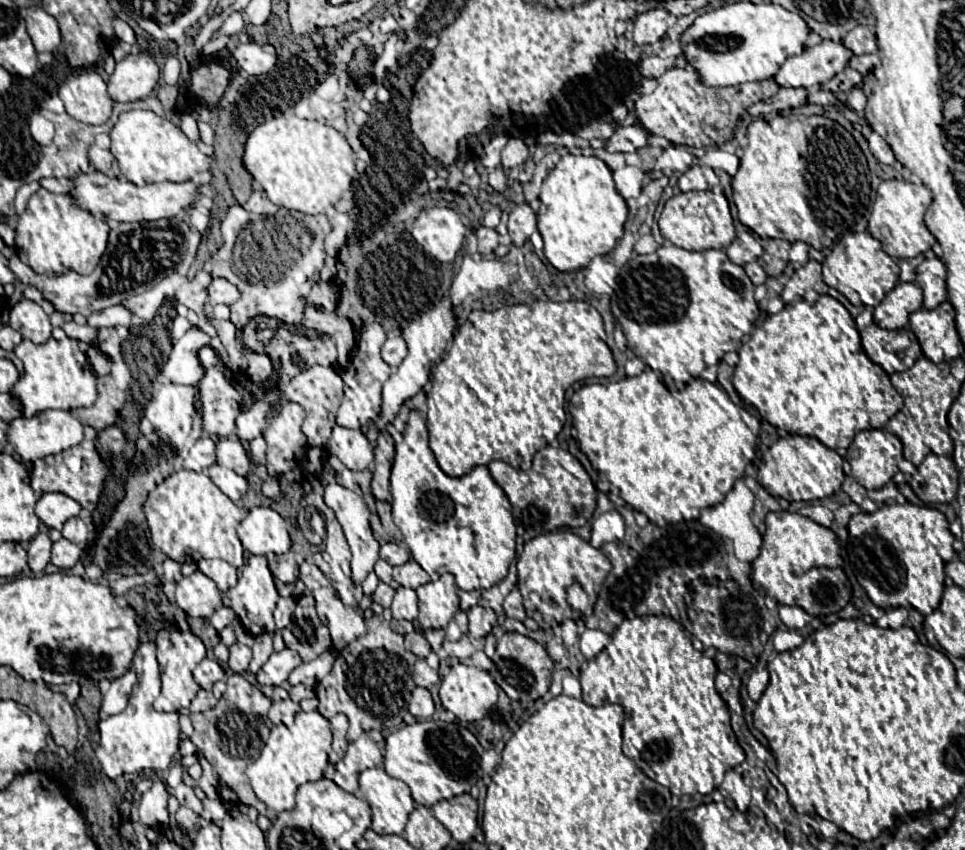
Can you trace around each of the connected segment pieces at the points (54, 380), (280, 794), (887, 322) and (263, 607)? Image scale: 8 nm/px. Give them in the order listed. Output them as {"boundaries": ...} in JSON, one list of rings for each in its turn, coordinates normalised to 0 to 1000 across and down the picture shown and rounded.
{"boundaries":[[[[53,398],[47,405],[34,405],[32,400],[24,400],[16,409],[16,416],[24,426],[26,433],[24,433],[20,449],[13,454],[11,464],[22,471],[26,492],[32,492],[53,480],[76,482],[76,480],[88,480],[88,478],[98,475],[101,442],[96,440],[90,419],[82,412],[80,400]]],[[[310,838],[302,854],[289,852],[270,882],[270,889],[256,904],[256,913],[264,936],[285,955],[306,951],[306,932],[316,920],[328,920],[341,901],[339,882],[343,880],[341,849],[331,838]]],[[[932,332],[911,360],[905,374],[917,388],[934,388],[942,381],[942,369],[956,360],[956,341],[944,332]]],[[[260,652],[254,664],[252,664],[252,671],[250,671],[250,678],[248,678],[248,685],[244,692],[239,692],[235,696],[237,706],[239,706],[239,715],[241,720],[248,725],[252,739],[266,748],[266,746],[273,746],[273,744],[283,744],[285,741],[285,732],[283,732],[283,718],[285,718],[285,711],[289,706],[289,699],[285,694],[285,685],[283,685],[283,676],[279,673],[279,665],[277,656],[270,653]]]]}

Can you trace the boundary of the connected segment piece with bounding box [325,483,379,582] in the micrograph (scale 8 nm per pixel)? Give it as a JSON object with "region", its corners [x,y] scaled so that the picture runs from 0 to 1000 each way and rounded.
{"region":[[[347,568],[341,569],[337,574],[337,593],[347,602],[355,626],[358,626],[358,633],[360,633],[360,640],[366,649],[366,659],[364,659],[364,671],[366,671],[366,682],[368,685],[376,685],[380,680],[380,675],[387,671],[387,664],[393,659],[393,638],[389,635],[387,631],[387,624],[384,624],[384,607],[382,607],[382,600],[376,591],[376,586],[372,581]]]}

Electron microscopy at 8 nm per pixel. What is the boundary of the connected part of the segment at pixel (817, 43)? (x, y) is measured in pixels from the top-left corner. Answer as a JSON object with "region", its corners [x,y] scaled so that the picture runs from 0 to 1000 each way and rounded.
{"region":[[[840,39],[835,47],[832,64],[816,68],[807,80],[803,96],[807,101],[832,101],[840,104],[853,96],[859,96],[863,89],[876,82],[878,73],[884,68],[882,59],[874,52],[861,47],[850,47]]]}

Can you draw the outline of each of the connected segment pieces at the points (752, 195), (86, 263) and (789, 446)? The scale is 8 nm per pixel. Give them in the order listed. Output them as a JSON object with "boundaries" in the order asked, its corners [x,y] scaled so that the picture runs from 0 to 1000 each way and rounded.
{"boundaries":[[[[803,136],[799,141],[780,141],[774,162],[776,169],[770,176],[768,195],[758,212],[760,238],[766,249],[766,261],[789,280],[830,282],[847,294],[861,292],[872,278],[880,275],[901,247],[901,195],[890,169],[872,146],[853,136],[840,136],[834,144]]],[[[40,221],[28,238],[26,249],[20,254],[16,271],[16,296],[32,313],[38,322],[65,322],[76,318],[80,322],[94,322],[103,311],[103,304],[109,299],[113,264],[98,256],[94,249],[80,242],[78,233],[72,228],[55,228],[47,221]]],[[[816,513],[805,518],[791,535],[784,565],[799,584],[813,586],[818,591],[854,586],[872,574],[872,567],[876,562],[872,546],[874,539],[865,529],[853,525],[847,515]]]]}

